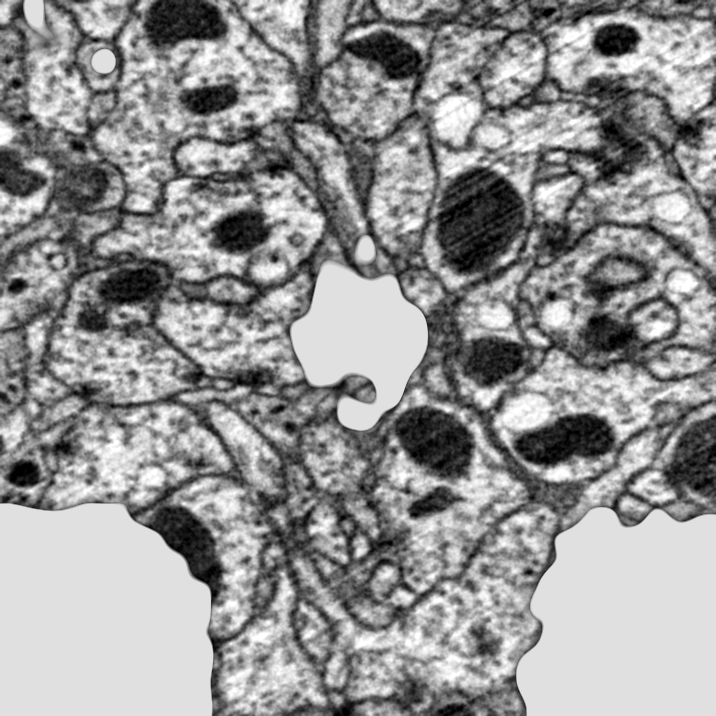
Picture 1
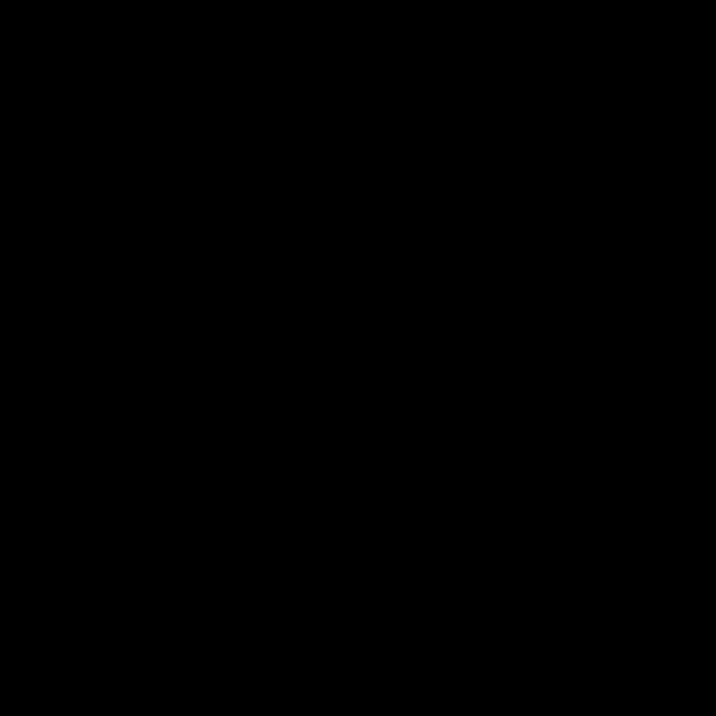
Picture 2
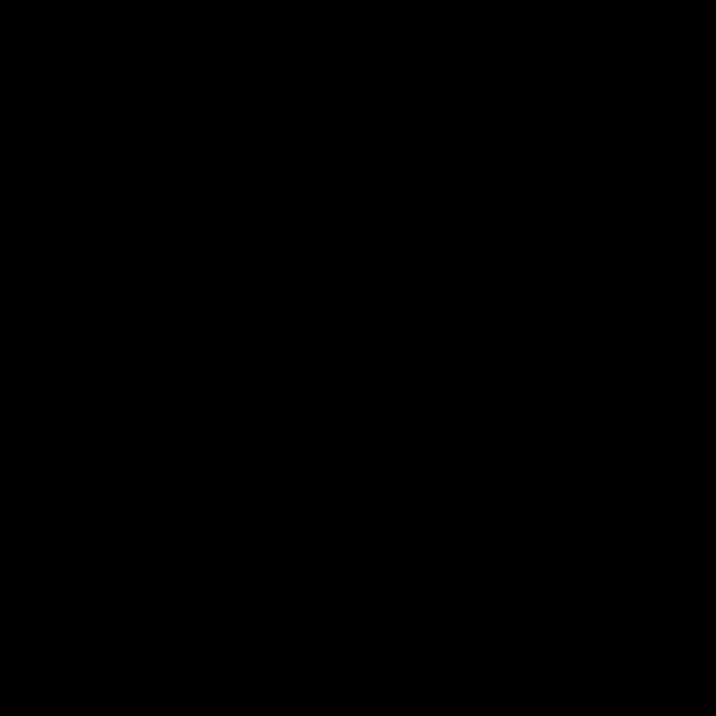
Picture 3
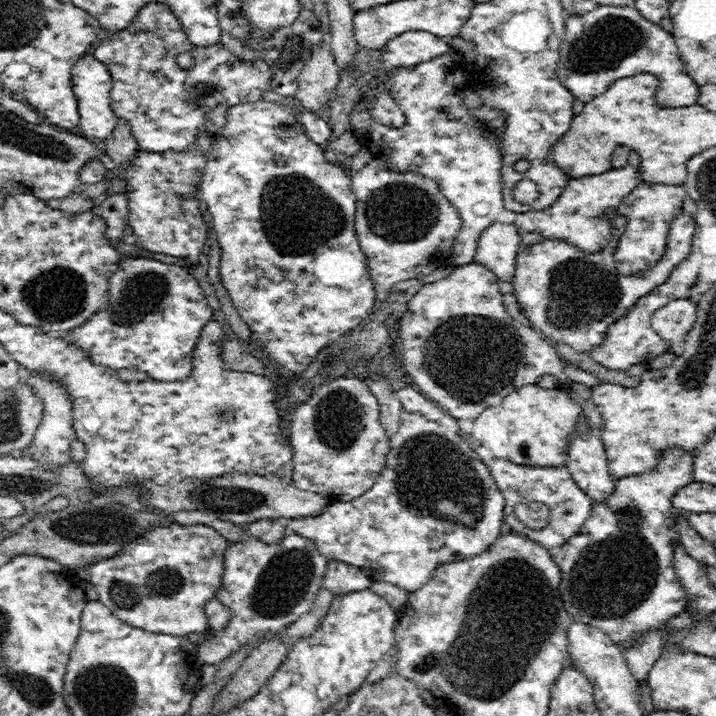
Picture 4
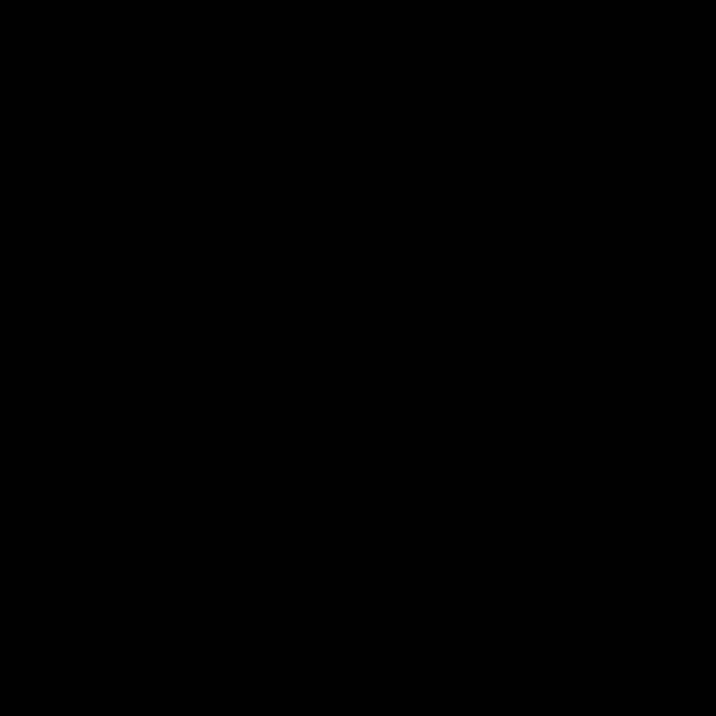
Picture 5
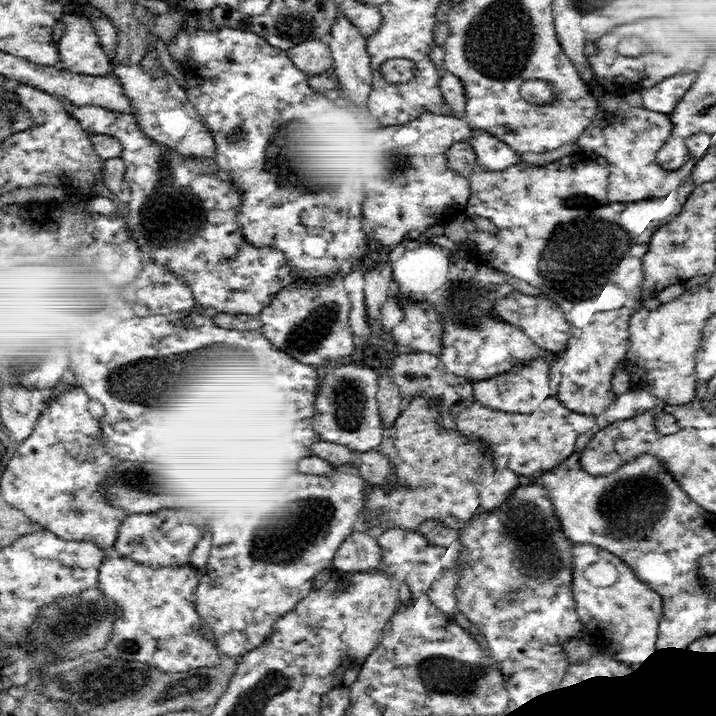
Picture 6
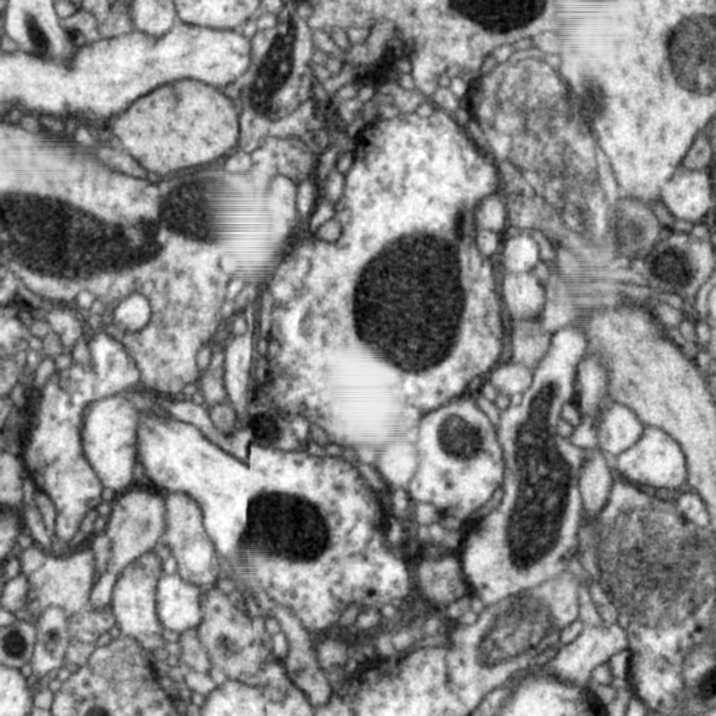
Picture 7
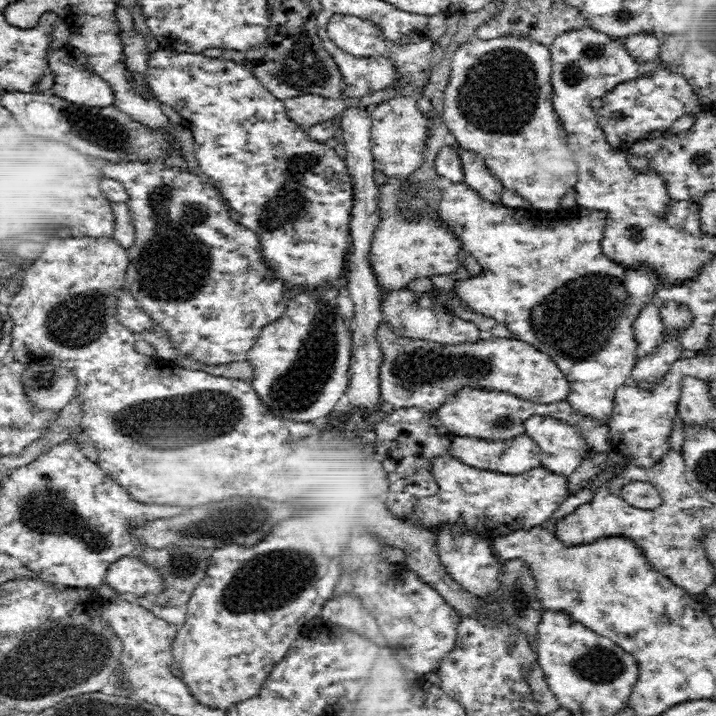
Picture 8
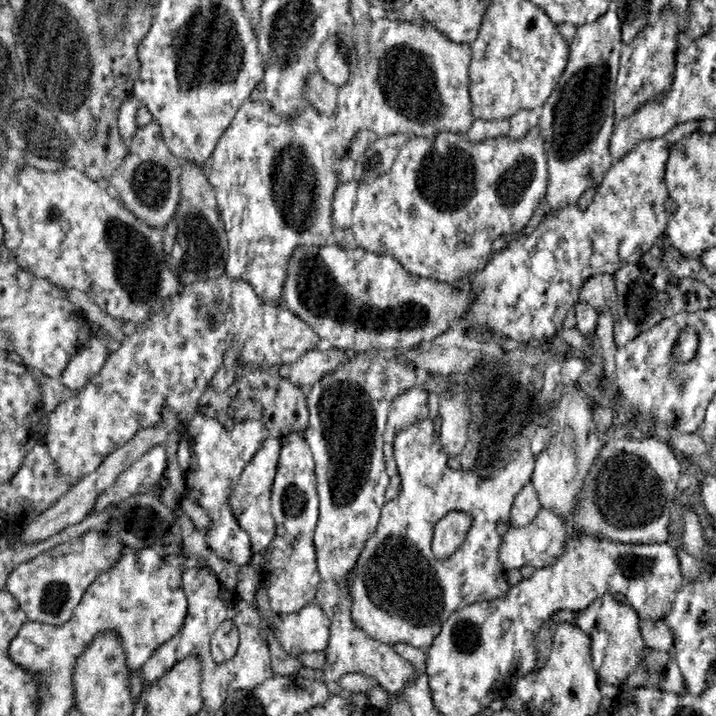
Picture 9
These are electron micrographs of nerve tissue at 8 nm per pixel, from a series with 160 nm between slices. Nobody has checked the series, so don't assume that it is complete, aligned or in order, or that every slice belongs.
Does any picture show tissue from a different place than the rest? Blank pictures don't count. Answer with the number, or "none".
7

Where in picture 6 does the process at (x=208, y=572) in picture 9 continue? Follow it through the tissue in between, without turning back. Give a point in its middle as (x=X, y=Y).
(x=708, y=461)

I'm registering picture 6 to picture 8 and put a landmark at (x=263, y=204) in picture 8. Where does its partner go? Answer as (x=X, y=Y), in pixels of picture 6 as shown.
(x=264, y=158)

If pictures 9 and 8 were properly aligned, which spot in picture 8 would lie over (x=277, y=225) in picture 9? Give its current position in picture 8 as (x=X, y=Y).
(x=225, y=438)

